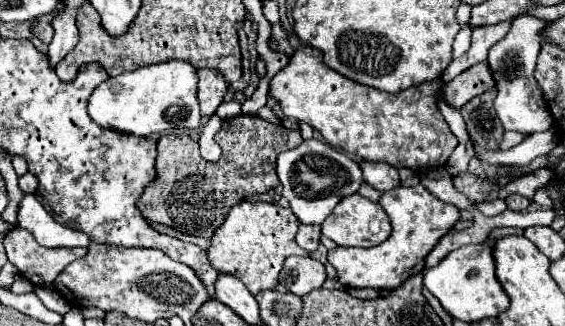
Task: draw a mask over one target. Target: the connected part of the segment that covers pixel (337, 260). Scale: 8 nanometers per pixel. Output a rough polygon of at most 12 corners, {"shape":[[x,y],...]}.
{"shape":[[427,187],[381,197],[393,231],[327,253],[345,287],[395,289],[459,221]]}

